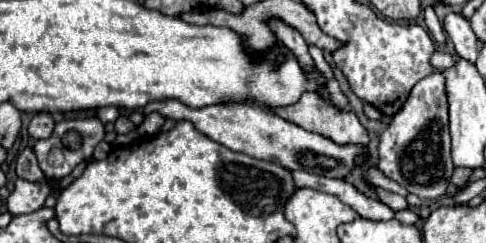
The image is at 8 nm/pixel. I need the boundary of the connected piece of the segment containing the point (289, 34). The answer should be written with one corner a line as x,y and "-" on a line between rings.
267,19
267,25
269,25
271,33
275,33
275,37
295,53
295,57
299,59
299,63
305,69
313,69
313,59
307,51
307,43
305,43
305,39
301,37
301,33
297,29
289,27
287,23
283,23
279,19

